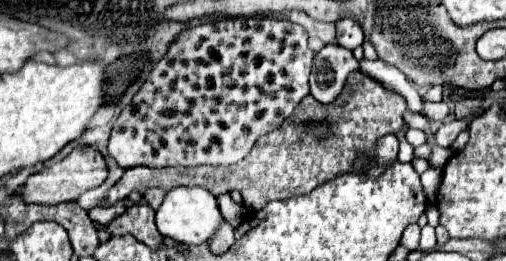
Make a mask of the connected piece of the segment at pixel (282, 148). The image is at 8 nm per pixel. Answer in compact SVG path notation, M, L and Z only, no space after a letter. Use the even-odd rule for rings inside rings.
M353 72L335 102L323 106L313 96L305 96L295 108L293 116L281 124L275 132L261 136L255 148L233 166L195 166L195 168L147 168L135 166L125 170L123 178L105 194L103 206L127 198L133 190L145 194L149 188L171 190L175 186L201 186L213 196L225 192L241 192L243 204L249 210L261 210L273 200L287 200L299 194L307 194L319 184L345 174L355 162L355 154L375 146L377 138L395 134L403 122L403 110L407 108L403 96L387 92L377 80L363 72ZM305 114L305 122L301 116Z

